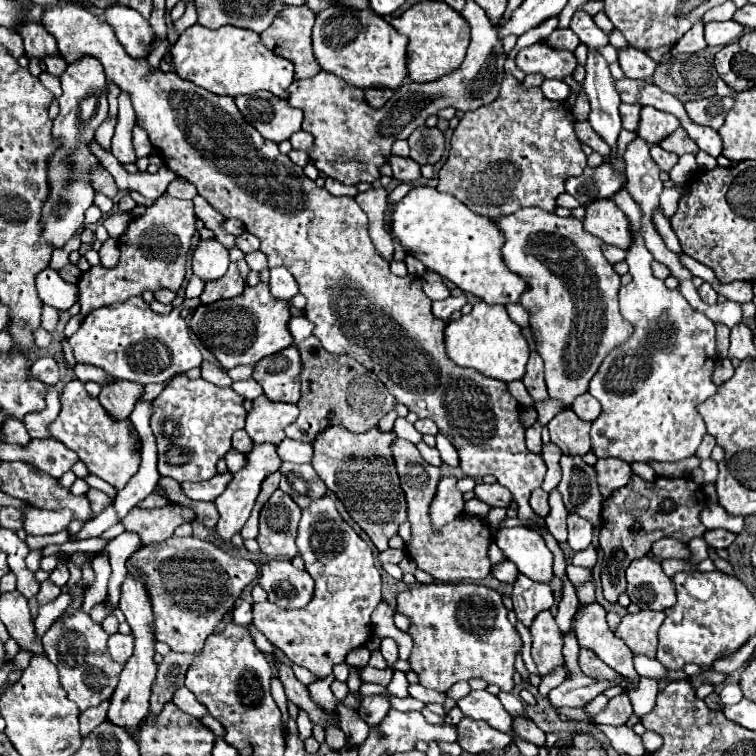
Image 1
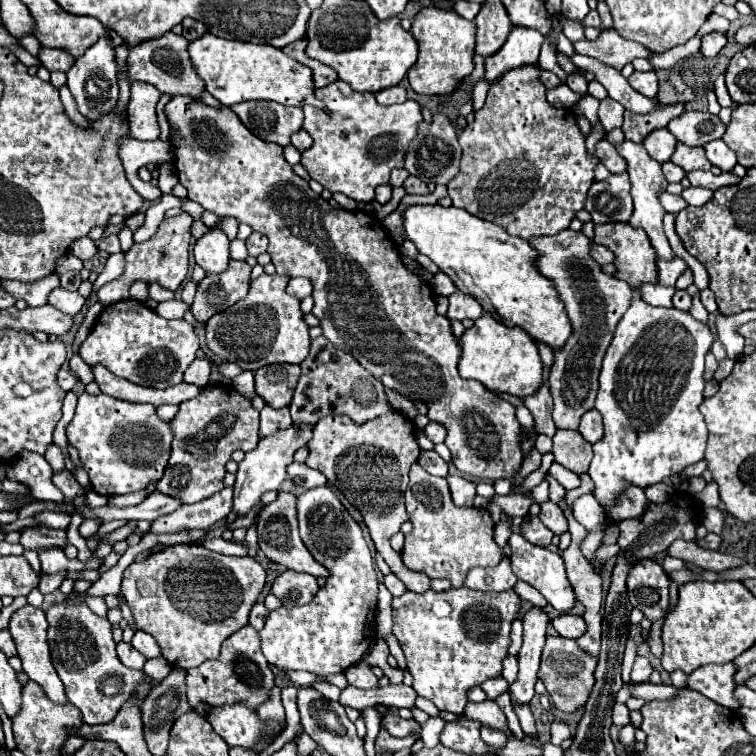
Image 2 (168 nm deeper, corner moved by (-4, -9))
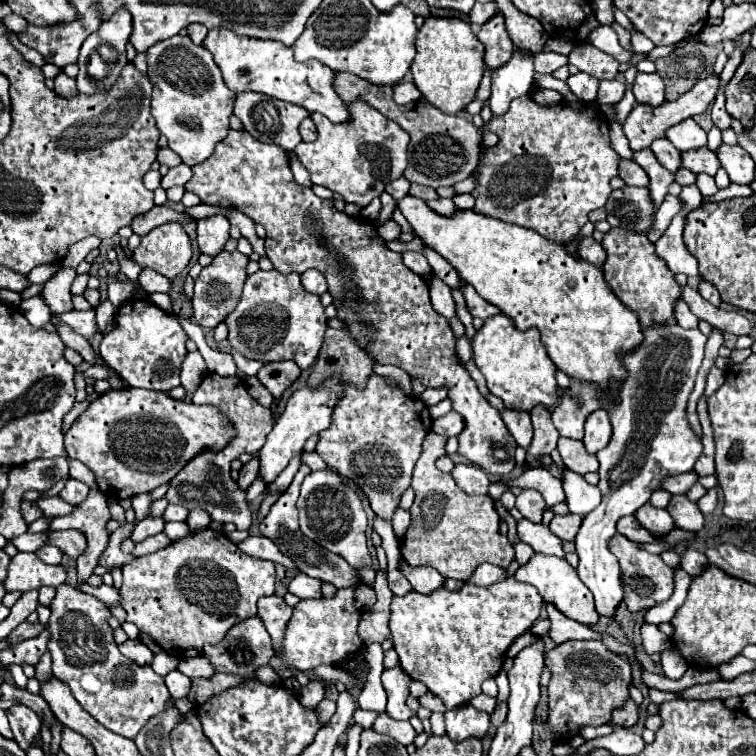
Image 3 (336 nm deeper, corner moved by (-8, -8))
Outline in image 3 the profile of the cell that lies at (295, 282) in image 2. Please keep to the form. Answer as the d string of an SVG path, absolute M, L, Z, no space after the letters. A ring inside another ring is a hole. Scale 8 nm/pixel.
M308 269L306 273L302 273L302 285L306 291L316 293L316 295L322 295L328 291L326 277L318 269Z

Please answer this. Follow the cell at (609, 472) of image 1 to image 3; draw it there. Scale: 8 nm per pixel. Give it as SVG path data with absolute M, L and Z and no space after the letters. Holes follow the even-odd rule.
M644 505L638 513L636 513L640 525L644 529L648 529L654 537L664 539L664 535L668 535L674 529L674 519L666 509L656 509L652 505Z

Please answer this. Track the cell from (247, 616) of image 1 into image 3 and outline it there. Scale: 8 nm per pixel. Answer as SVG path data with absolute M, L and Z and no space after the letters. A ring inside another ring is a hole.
M278 595L262 597L258 599L258 617L264 621L272 641L278 645L284 641L284 631L292 617L292 607L288 607L286 601Z

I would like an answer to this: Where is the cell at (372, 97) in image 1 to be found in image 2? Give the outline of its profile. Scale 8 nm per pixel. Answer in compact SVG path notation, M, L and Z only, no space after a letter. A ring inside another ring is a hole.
M402 86L386 88L386 90L380 90L380 92L376 94L376 100L378 100L378 104L382 104L382 106L392 106L392 104L404 102L404 100L406 100L406 90L404 90Z

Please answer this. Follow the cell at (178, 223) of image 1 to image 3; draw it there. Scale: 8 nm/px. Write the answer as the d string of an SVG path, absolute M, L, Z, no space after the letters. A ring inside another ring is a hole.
M164 223L142 237L132 257L140 267L150 267L174 279L190 263L190 237L180 223Z

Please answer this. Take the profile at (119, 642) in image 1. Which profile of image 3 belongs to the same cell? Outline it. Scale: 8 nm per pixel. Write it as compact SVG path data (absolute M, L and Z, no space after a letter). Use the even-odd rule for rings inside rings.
M128 639L126 643L122 643L120 653L138 665L150 665L154 657L154 653L140 639Z

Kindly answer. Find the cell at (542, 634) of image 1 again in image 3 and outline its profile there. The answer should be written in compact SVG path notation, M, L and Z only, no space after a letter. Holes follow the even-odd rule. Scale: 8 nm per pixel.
M568 641L564 645L554 647L546 653L546 667L552 673L548 685L548 731L556 741L570 741L580 735L580 729L586 725L604 725L612 721L612 713L630 699L628 687L632 685L632 665L622 655L612 653L602 641Z

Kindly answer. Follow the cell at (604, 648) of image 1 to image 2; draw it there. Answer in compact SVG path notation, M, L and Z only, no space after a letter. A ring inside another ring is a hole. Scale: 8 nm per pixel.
M560 614L552 620L554 628L558 630L560 636L564 638L580 638L584 632L586 632L586 622L582 616L576 616L576 614Z

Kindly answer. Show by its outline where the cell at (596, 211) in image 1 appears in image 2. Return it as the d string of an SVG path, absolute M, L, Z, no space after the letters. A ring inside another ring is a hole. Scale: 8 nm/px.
M608 222L596 224L594 234L594 244L602 244L614 252L614 266L618 268L616 278L628 282L632 288L638 288L642 282L656 282L656 252L652 252L644 230L632 228L628 222Z

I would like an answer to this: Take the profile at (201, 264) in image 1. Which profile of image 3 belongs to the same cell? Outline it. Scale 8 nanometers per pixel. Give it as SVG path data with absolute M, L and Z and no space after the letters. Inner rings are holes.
M222 213L200 219L198 221L200 251L206 253L206 255L212 255L212 257L218 255L224 249L226 241L230 239L228 229L230 229L230 223L228 223L226 215L222 215Z

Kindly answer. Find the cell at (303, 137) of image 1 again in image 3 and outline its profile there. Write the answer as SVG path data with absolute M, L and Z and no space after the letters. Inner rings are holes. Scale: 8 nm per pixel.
M306 117L300 123L300 135L302 135L302 141L314 141L316 139L316 127L314 127L314 123L312 123L310 117Z

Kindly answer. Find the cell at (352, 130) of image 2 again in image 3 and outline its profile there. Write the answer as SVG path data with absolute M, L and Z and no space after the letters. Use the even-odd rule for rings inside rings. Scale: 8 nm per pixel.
M356 101L350 103L352 123L334 125L324 119L324 115L312 115L318 137L312 143L300 143L294 153L298 161L310 171L312 183L340 193L346 203L366 207L374 197L378 197L386 183L402 177L406 169L406 147L408 133L400 129L398 123L386 119L380 111Z

